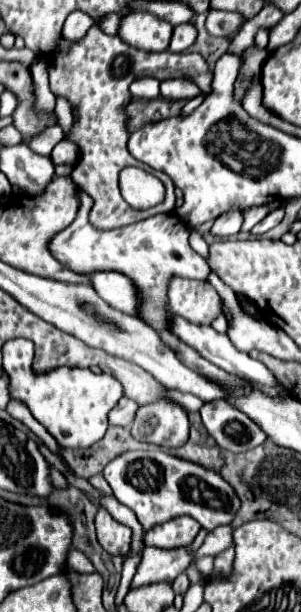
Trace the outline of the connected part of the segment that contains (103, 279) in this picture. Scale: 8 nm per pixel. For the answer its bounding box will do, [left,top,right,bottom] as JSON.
[92,272,138,314]

